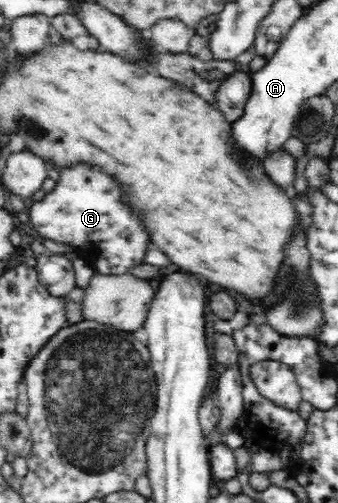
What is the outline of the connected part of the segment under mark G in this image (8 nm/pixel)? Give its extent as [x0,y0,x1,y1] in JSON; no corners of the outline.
[28,164,150,273]

